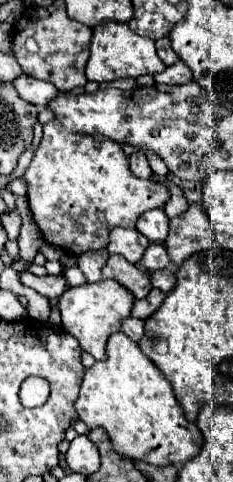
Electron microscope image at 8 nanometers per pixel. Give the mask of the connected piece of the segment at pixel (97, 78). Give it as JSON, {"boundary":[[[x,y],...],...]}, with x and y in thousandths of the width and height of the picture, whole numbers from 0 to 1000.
{"boundary":[[[464,46],[429,58],[403,58],[395,71],[395,95],[386,95],[386,120],[369,133],[369,158],[403,170],[481,170],[506,162],[592,162],[618,154],[670,154],[704,149],[704,129],[670,112],[670,95],[652,79],[592,75],[549,58],[549,50]]]}

